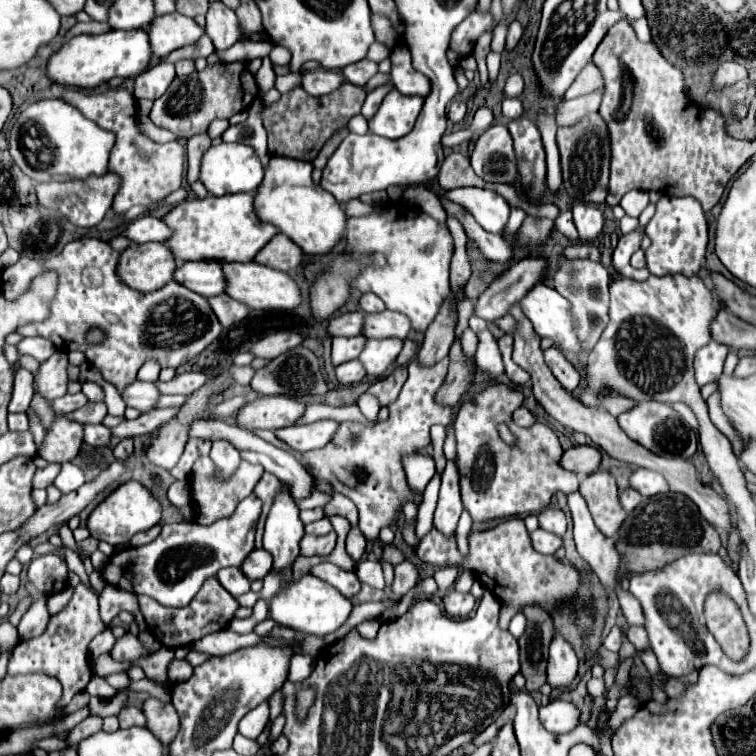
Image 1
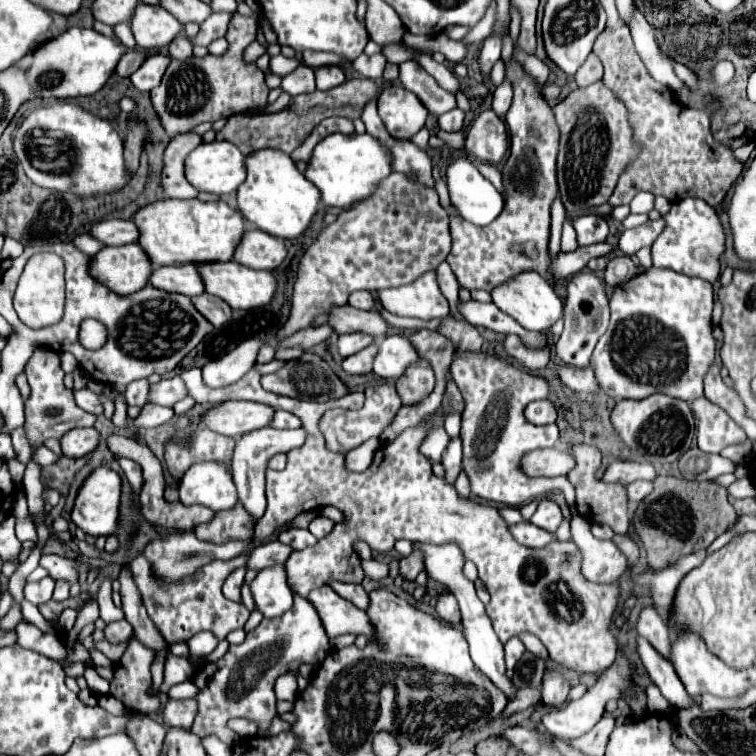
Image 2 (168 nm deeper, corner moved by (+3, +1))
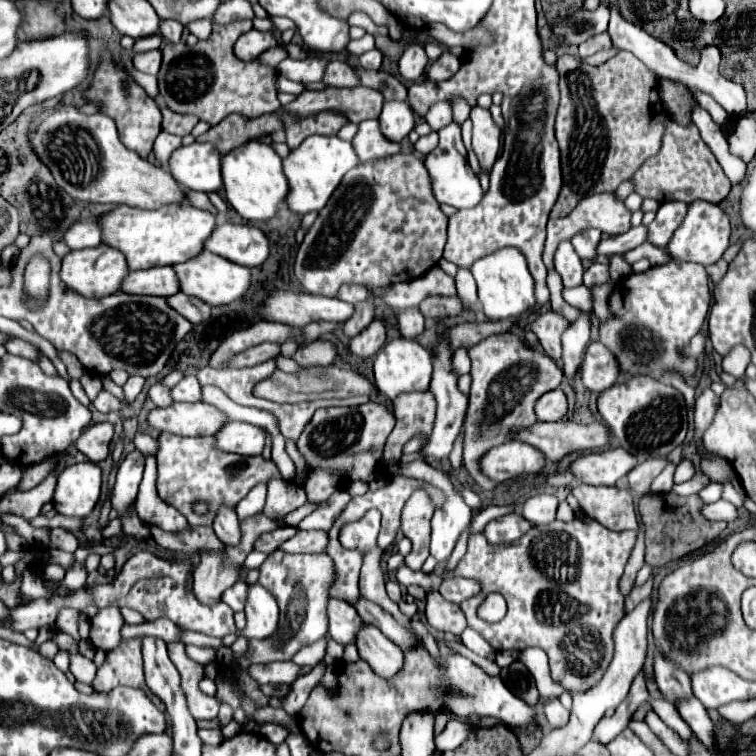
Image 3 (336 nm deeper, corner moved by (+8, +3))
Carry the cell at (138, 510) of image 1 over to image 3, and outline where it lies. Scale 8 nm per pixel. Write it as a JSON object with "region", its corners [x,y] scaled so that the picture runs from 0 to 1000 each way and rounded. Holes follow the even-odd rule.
{"region":[[[120,610],[99,612],[78,628],[70,665],[81,681],[115,687],[131,665],[131,652],[134,618]]]}

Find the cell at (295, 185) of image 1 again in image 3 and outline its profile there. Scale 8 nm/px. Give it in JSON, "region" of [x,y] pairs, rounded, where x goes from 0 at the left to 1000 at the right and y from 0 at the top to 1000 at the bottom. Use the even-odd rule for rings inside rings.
{"region":[[[345,187],[321,192],[321,197],[311,197],[311,202],[295,208],[295,242],[300,266],[327,292],[361,290],[377,271],[377,263],[382,258],[382,242],[374,229],[372,208],[361,197],[361,192]]]}

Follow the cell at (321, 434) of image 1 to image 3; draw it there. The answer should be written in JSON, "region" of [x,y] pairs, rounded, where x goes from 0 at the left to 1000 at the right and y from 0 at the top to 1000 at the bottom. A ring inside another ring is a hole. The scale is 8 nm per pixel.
{"region":[[[303,557],[287,575],[290,594],[316,599],[321,604],[343,604],[351,594],[351,570],[332,560]]]}

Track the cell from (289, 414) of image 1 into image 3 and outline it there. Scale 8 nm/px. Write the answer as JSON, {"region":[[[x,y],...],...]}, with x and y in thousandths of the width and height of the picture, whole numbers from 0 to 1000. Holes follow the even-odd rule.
{"region":[[[226,533],[221,541],[202,541],[197,562],[242,578],[284,575],[300,562],[303,552],[276,533]]]}

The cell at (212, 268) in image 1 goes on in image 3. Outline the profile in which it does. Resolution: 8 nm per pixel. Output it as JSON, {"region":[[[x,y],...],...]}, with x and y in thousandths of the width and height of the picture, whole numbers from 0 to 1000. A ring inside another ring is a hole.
{"region":[[[205,353],[205,356],[189,356],[189,358],[171,361],[160,385],[179,388],[179,390],[224,393],[224,390],[237,388],[239,377],[237,377],[237,366],[234,366],[231,356]]]}

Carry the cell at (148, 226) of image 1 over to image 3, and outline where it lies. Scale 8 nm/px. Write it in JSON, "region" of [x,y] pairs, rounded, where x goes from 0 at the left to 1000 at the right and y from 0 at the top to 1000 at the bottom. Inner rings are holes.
{"region":[[[102,292],[89,303],[83,319],[94,329],[112,329],[112,327],[128,327],[136,321],[136,306],[128,292]]]}

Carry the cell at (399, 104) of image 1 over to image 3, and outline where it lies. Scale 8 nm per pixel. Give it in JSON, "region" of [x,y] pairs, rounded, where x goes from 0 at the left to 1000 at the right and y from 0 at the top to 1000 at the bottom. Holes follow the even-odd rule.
{"region":[[[509,134],[501,152],[504,176],[515,187],[533,187],[549,168],[549,152],[538,134]]]}

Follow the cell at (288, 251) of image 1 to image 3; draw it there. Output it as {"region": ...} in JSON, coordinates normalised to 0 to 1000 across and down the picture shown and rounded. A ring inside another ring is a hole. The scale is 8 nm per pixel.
{"region":[[[292,295],[274,319],[274,332],[316,351],[343,353],[356,340],[358,324],[351,308],[335,298]]]}

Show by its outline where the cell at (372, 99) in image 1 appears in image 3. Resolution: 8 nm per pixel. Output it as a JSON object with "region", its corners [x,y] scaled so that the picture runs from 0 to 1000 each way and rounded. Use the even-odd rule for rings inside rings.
{"region":[[[485,157],[475,163],[475,173],[464,187],[478,213],[496,213],[530,202],[530,192],[507,181],[499,157]]]}

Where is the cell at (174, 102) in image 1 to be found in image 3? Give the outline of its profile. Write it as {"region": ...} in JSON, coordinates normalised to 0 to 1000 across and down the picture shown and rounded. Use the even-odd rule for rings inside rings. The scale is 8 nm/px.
{"region":[[[329,25],[306,33],[282,33],[279,49],[274,54],[261,54],[255,62],[245,57],[218,60],[213,65],[216,83],[210,91],[210,126],[218,131],[218,139],[231,149],[258,152],[276,165],[287,165],[306,149],[343,155],[366,147],[372,142],[364,120],[366,97],[343,86],[340,78],[324,83],[308,73],[308,57],[332,36]]]}

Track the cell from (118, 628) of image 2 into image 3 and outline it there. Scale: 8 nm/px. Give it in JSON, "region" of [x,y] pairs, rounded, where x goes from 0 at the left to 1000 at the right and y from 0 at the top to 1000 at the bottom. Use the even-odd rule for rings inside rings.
{"region":[[[155,803],[131,806],[131,811],[120,819],[120,851],[136,861],[152,858],[157,853],[157,835],[163,824],[165,821]]]}

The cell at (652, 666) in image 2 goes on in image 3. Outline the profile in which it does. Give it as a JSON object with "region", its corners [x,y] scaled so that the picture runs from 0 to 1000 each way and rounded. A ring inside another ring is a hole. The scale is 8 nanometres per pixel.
{"region":[[[906,922],[906,925],[898,925],[893,930],[898,946],[909,954],[909,959],[917,964],[919,975],[935,988],[940,991],[940,980],[946,975],[940,975],[940,964],[943,964],[943,954],[938,951],[930,930],[925,930],[919,922]]]}

